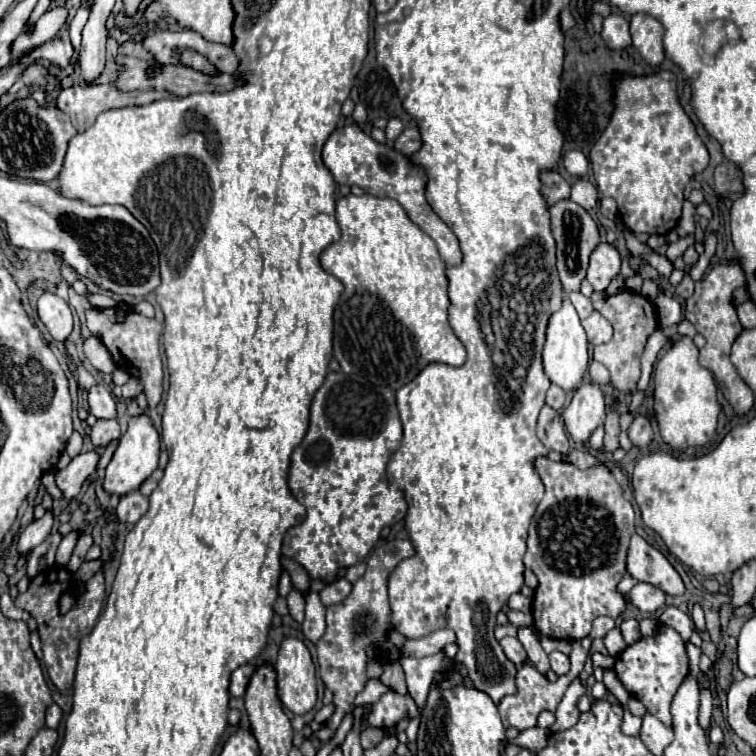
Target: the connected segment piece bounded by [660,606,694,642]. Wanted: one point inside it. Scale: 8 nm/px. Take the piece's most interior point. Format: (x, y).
(682, 623)

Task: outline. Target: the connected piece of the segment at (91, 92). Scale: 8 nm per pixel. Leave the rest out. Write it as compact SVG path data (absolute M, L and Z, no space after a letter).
M88 84L88 86L70 86L70 88L62 88L60 94L58 94L58 100L56 100L56 106L58 110L62 110L64 114L70 116L74 128L78 132L82 130L88 130L98 114L106 112L106 110L112 110L112 108L126 108L126 106L144 106L144 104L150 104L154 100L160 100L160 98L176 98L174 94L170 92L156 92L156 90L134 90L134 92L120 92L114 84Z

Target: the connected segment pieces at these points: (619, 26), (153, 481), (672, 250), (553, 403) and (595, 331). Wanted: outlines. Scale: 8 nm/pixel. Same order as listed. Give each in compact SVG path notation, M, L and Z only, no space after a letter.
M606 16L602 26L602 38L610 48L626 48L630 44L628 20L624 16Z
M158 468L144 484L142 484L142 488L140 488L140 492L144 494L144 496L150 496L152 494L152 490L158 486L158 482L160 482L160 478L162 478L162 470Z
M688 236L685 238L680 238L678 241L669 244L666 256L670 261L674 261L679 256L682 256L686 249L691 245L695 243L695 237L694 236Z
M552 384L550 390L548 390L548 394L546 394L546 404L548 404L550 408L554 408L554 410L560 410L560 408L564 406L564 398L566 398L564 390Z
M592 312L586 320L582 320L582 326L588 334L588 342L594 346L604 344L612 338L612 326L600 312Z

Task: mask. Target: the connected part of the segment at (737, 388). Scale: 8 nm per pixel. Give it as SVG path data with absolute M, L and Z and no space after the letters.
M716 264L708 274L704 274L702 280L696 282L694 294L686 300L684 316L686 316L686 320L690 320L694 324L698 334L702 334L706 338L706 346L700 350L698 362L704 368L714 372L716 380L720 382L720 390L722 390L724 398L730 402L732 410L738 416L744 416L754 406L754 394L740 380L740 376L736 374L736 370L734 370L734 366L730 362L730 348L732 348L734 340L738 338L738 334L744 330L740 320L738 320L736 308L732 304L732 292L736 288L740 288L740 286L744 286L744 274L742 274L742 268L738 264L734 264L734 266L730 266L730 264L724 264L724 266Z

